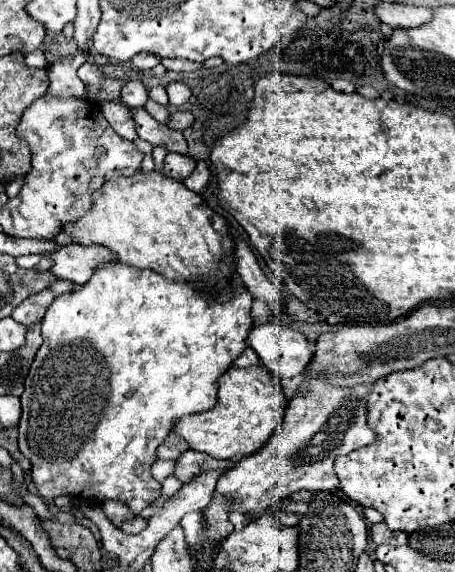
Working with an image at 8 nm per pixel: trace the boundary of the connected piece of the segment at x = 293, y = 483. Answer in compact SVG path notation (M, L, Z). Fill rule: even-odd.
M312 380L310 386L306 388L306 392L296 394L290 400L290 406L286 410L284 422L280 426L280 430L270 438L268 444L264 444L258 452L242 458L232 470L228 470L224 476L220 476L218 484L216 484L216 498L214 502L210 502L210 506L204 510L204 526L206 526L206 546L214 546L216 542L220 542L226 534L232 532L232 524L228 522L228 514L234 512L252 512L256 516L264 514L274 502L288 498L294 492L300 490L322 490L322 492L332 492L338 486L338 476L334 472L334 458L336 456L344 456L350 454L352 450L370 444L376 434L368 428L366 424L366 398L370 392L370 384L368 386L352 386L352 388L338 388L332 386L328 382L320 382L320 380ZM224 496L232 496L234 504L228 504L224 500Z

